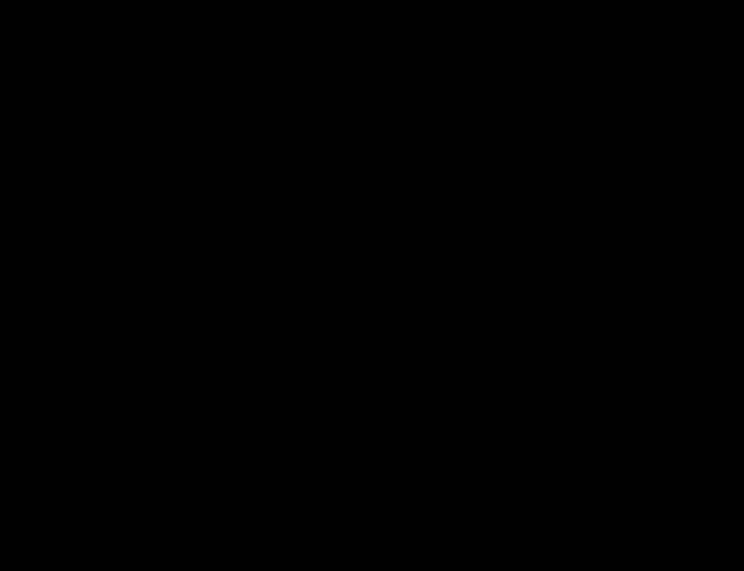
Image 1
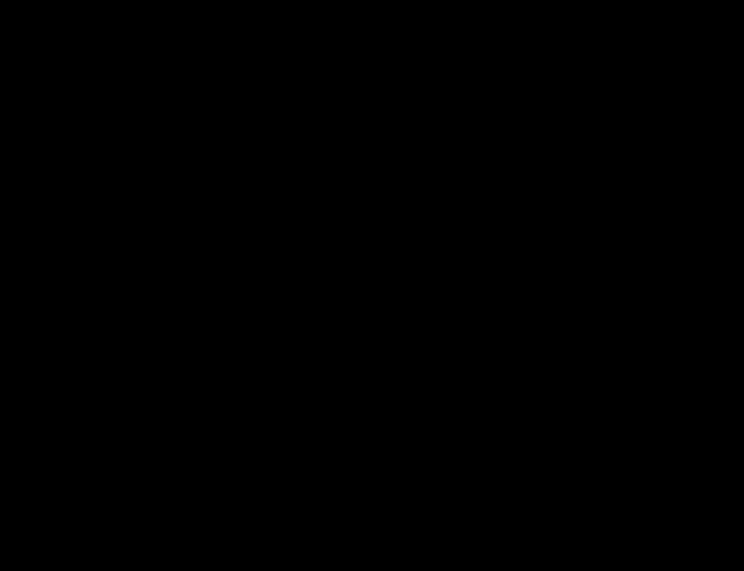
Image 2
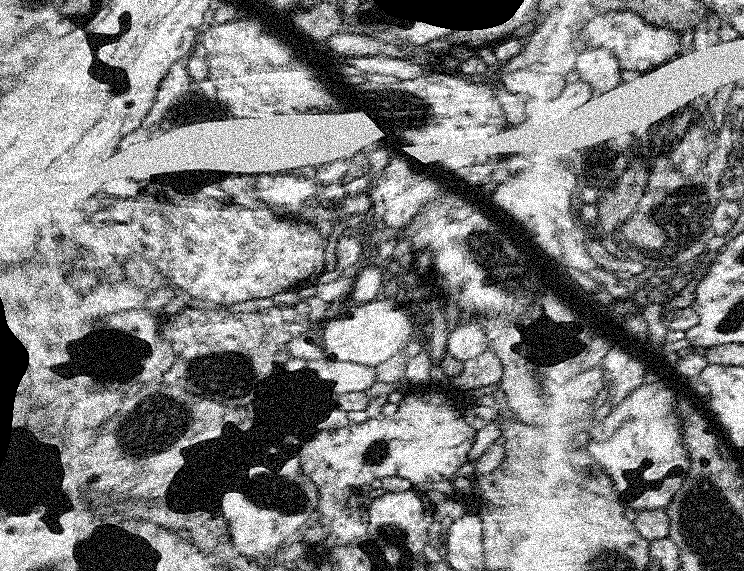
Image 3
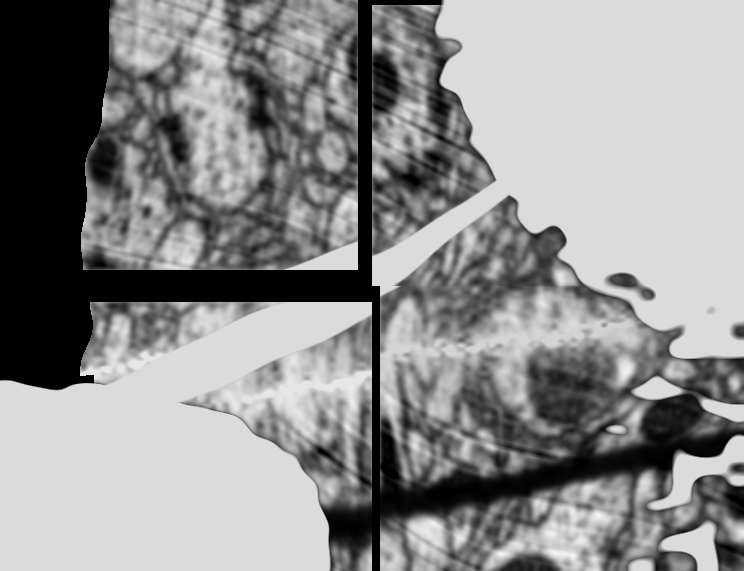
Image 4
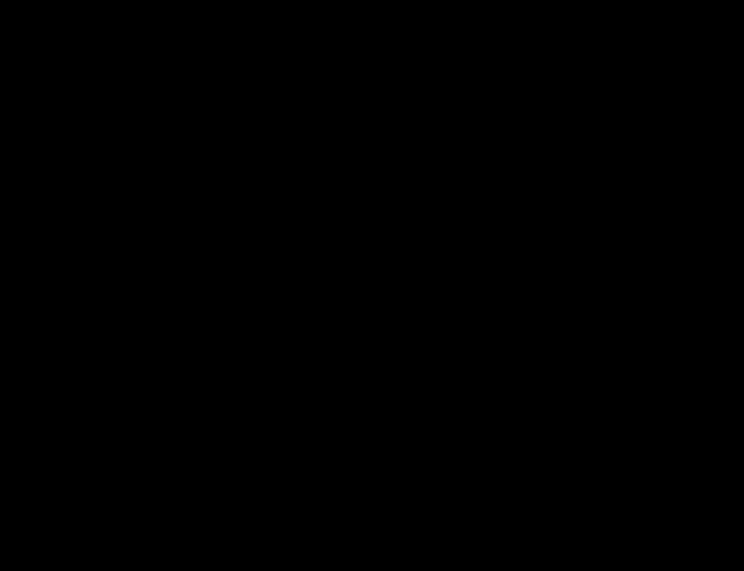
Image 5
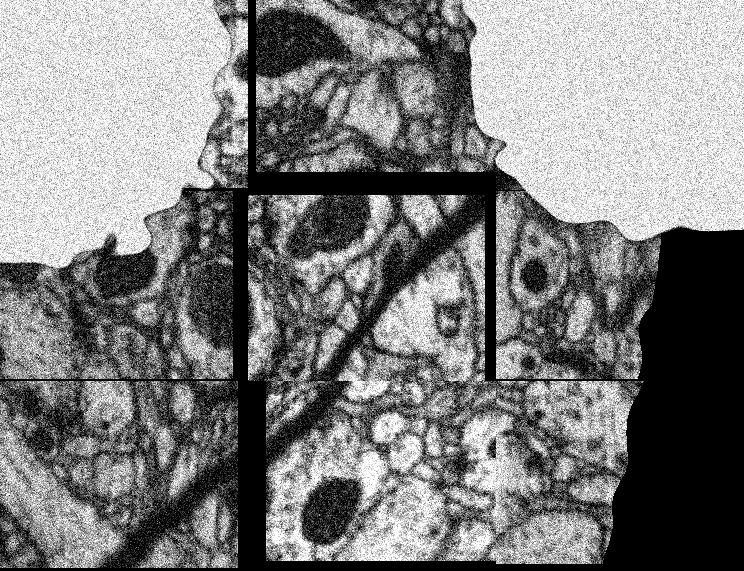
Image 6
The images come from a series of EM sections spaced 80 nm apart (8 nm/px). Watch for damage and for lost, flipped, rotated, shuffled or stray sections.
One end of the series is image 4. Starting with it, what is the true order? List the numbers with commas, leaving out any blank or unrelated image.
4, 6, 3

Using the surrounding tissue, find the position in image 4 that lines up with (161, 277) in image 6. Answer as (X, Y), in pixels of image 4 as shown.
(641, 405)

